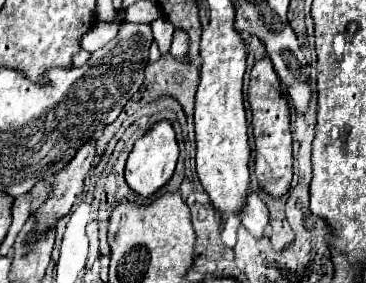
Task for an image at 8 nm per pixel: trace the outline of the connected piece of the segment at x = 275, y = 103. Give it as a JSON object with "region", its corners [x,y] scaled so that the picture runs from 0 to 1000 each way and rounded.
{"region":[[[710,208],[689,237],[683,258],[683,307],[678,307],[678,357],[689,385],[689,470],[699,512],[699,590],[694,611],[705,625],[710,668],[743,696],[770,696],[792,668],[798,640],[798,470],[792,470],[792,385],[787,357],[770,336],[770,307],[760,265],[743,237],[743,216]]]}

